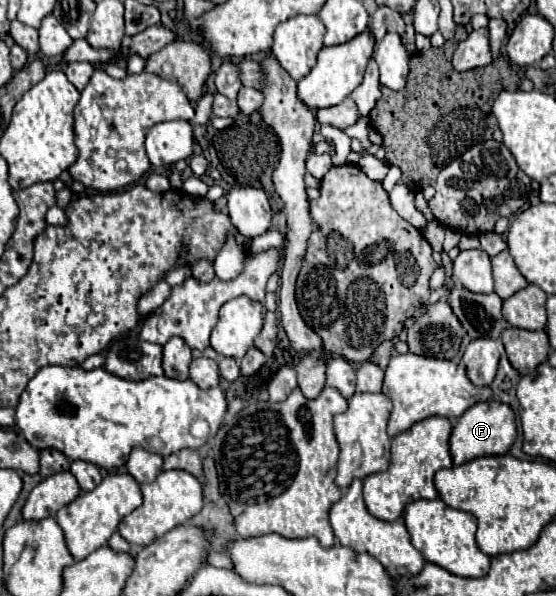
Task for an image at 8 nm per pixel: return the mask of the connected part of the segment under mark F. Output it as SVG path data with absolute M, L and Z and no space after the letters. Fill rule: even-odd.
M487 400L487 402L477 402L471 406L463 416L457 418L453 432L451 432L451 456L453 464L461 466L473 458L481 456L499 456L507 454L511 444L517 438L517 428L515 428L515 414L507 404L501 404L497 400Z

